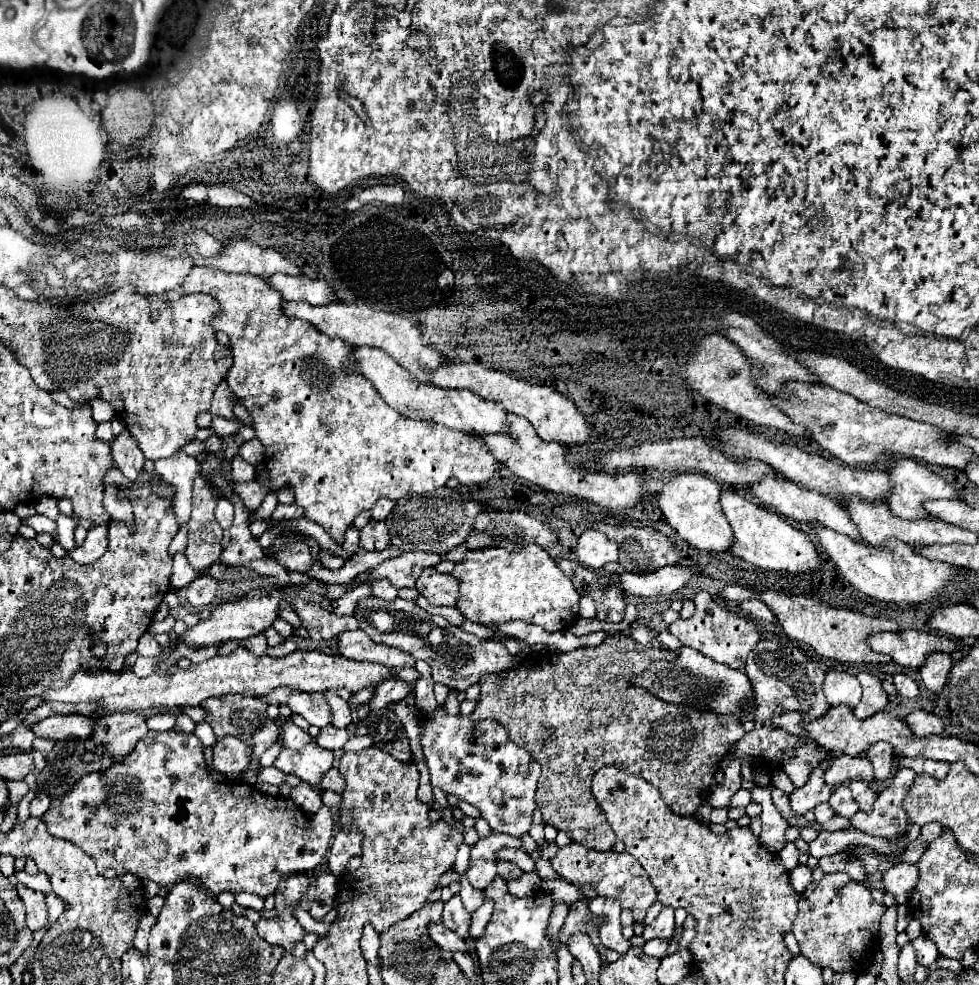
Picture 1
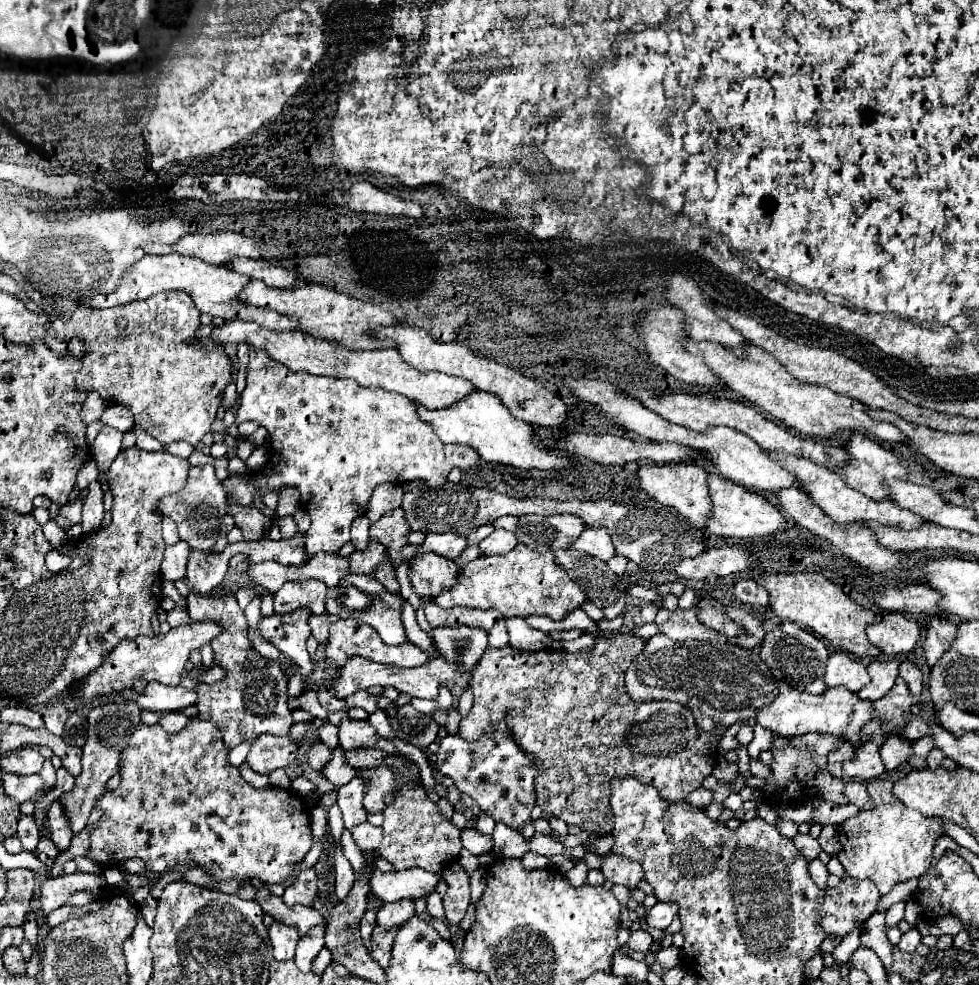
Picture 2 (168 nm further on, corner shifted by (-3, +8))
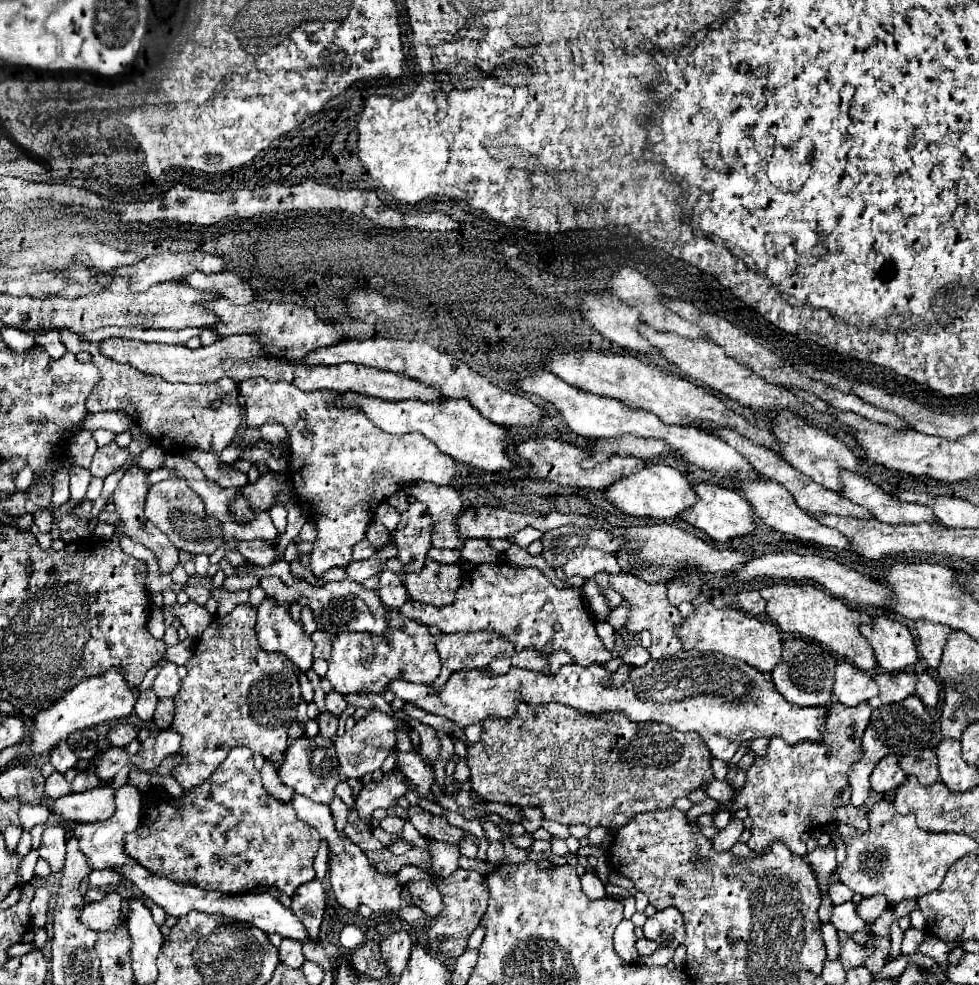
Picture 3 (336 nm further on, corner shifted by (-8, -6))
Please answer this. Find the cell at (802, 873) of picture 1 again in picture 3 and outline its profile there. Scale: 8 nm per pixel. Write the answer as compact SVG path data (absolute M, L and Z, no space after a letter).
M835 882L835 884L831 884L831 888L829 888L829 898L831 898L831 902L837 906L837 904L843 904L843 902L849 902L849 900L853 898L853 890L847 888L847 886L841 884L841 882Z

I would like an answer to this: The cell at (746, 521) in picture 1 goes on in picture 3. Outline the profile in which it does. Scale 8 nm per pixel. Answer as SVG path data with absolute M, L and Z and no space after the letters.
M695 482L693 484L693 490L695 494L699 496L697 504L693 504L691 508L683 510L679 514L679 520L703 530L705 534L709 534L715 542L727 542L731 538L737 538L737 536L747 536L755 530L755 520L753 520L753 512L751 512L751 506L743 500L743 496L737 492L737 490L731 490L731 488L723 488L723 486L717 486L717 484L709 484L709 482Z

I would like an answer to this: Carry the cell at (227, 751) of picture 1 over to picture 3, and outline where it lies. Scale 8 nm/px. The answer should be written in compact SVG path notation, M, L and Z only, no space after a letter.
M315 736L315 738L299 738L293 740L289 744L287 756L285 756L285 764L279 770L281 780L291 786L295 792L315 800L315 802L323 802L329 804L335 796L335 786L339 784L341 776L339 776L339 760L333 748L331 740L325 740L323 736Z

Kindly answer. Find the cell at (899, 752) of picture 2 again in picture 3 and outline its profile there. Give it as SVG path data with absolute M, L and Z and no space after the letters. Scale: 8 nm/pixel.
M931 748L919 750L919 756L903 756L899 760L899 766L905 774L917 776L923 784L935 784L939 780L939 766L937 766L937 754Z

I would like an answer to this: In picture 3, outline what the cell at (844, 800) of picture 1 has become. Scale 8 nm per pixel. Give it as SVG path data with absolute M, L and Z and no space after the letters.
M831 702L827 706L825 724L821 726L821 740L785 744L785 740L773 738L769 742L769 752L765 756L755 756L755 762L747 770L745 784L735 792L731 804L719 804L717 810L735 812L745 808L749 812L753 824L747 846L755 854L763 854L771 848L771 842L783 840L793 854L805 856L805 846L799 836L831 824L835 820L835 808L849 804L849 770L863 756L861 738L869 718L871 706L867 702L855 708Z

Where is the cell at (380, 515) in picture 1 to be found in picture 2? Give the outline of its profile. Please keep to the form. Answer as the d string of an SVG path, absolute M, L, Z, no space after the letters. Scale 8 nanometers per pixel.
M380 484L374 488L374 494L370 498L370 506L368 506L368 518L370 522L376 522L384 512L394 510L400 506L404 496L404 490L400 484Z

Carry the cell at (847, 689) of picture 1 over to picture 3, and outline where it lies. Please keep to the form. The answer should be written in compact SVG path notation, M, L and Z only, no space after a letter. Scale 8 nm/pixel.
M843 660L835 666L833 694L845 706L859 706L861 702L875 698L879 694L879 688L867 672Z

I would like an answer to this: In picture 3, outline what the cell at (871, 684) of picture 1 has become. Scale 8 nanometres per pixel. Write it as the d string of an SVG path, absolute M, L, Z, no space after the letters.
M879 672L873 676L873 680L881 692L877 698L871 698L869 704L871 704L871 708L879 708L885 704L901 702L907 696L915 694L917 674L913 674L913 672Z

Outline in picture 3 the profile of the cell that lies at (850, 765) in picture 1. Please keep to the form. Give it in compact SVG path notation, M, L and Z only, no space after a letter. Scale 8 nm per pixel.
M895 754L885 756L873 770L871 774L871 788L875 792L889 792L895 790L899 784L903 784L907 780L905 772L899 768L899 758Z

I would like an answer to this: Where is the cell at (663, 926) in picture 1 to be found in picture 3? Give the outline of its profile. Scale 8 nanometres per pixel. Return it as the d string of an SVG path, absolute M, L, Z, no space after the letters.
M677 908L657 910L655 916L647 918L643 930L645 930L645 938L655 940L659 946L677 948L677 946L685 944L683 916Z

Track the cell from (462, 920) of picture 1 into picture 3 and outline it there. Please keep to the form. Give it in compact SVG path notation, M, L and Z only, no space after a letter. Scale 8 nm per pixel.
M457 868L451 876L447 878L437 878L439 892L443 896L443 912L435 918L427 918L427 924L423 928L423 936L427 940L427 946L431 952L443 958L457 958L465 952L467 940L473 934L473 930L479 926L487 902L489 902L489 890L485 884L485 876L481 876L477 870L463 870Z

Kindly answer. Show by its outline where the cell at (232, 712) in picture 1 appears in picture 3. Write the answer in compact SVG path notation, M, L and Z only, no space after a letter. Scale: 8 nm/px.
M239 604L231 614L219 618L209 624L207 632L199 636L195 644L193 658L185 664L187 676L181 680L179 698L175 698L175 720L171 728L181 734L179 756L183 762L175 766L175 780L183 788L193 788L203 784L213 772L211 764L221 764L231 748L247 746L253 752L261 752L265 758L279 762L287 748L287 730L295 722L295 708L301 702L301 688L299 688L299 668L287 658L277 652L265 652L259 648L255 638L255 620L257 608L251 604Z

